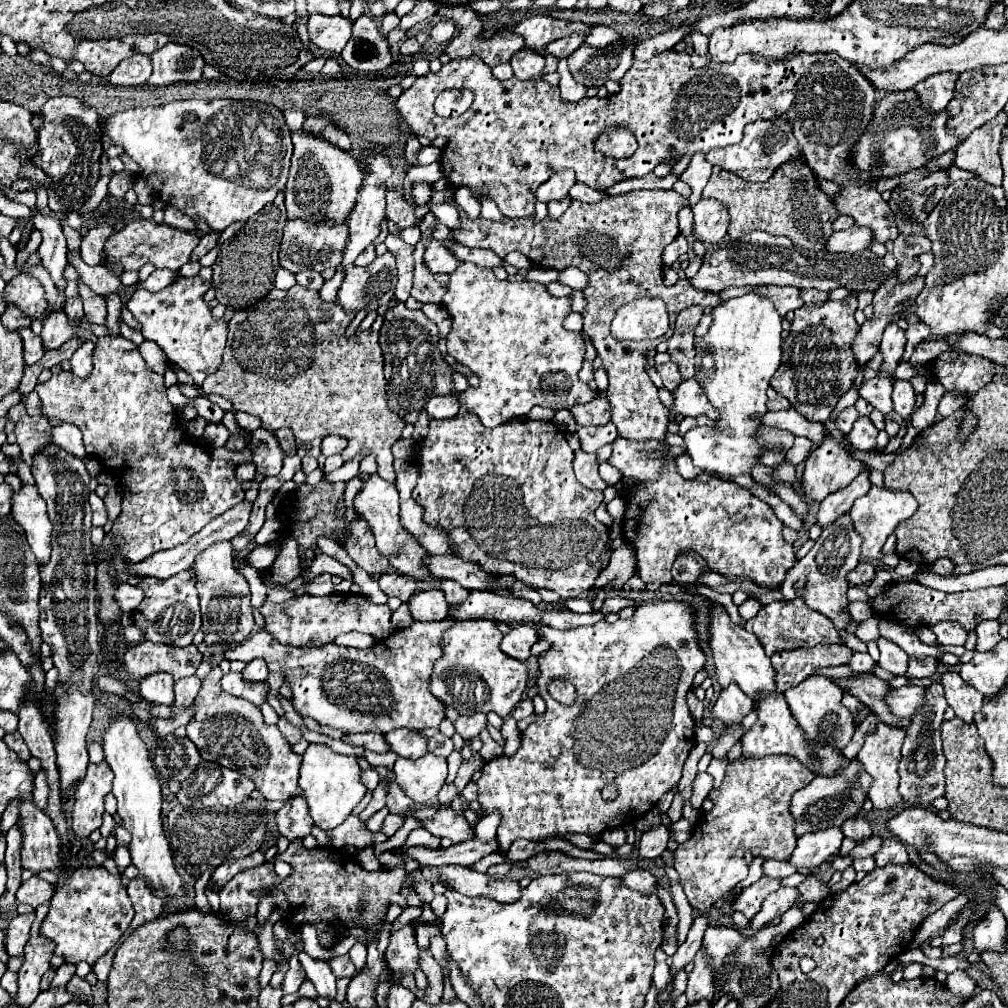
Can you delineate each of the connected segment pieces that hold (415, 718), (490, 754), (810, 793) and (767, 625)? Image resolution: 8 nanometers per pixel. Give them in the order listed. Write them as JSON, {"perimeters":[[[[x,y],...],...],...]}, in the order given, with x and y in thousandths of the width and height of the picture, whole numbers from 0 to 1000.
{"perimeters":[[[[439,614],[439,616],[426,616],[426,618],[410,616],[410,620],[404,622],[402,626],[392,626],[388,630],[388,636],[376,636],[366,644],[336,642],[332,638],[320,640],[320,642],[289,642],[289,640],[279,640],[265,626],[257,626],[249,630],[245,638],[233,642],[231,646],[225,646],[223,654],[227,656],[237,654],[243,658],[251,656],[253,652],[263,654],[269,668],[279,668],[283,672],[283,678],[291,688],[293,705],[299,711],[309,711],[328,723],[336,723],[344,727],[374,725],[378,729],[384,729],[396,721],[418,725],[424,721],[436,721],[436,717],[441,713],[441,697],[426,686],[426,674],[430,670],[432,656],[439,652],[438,632],[451,618],[455,616],[453,614]]],[[[480,723],[476,727],[475,731],[479,736],[479,740],[475,745],[475,748],[478,750],[480,754],[486,755],[491,751],[496,751],[499,749],[499,740],[496,740],[494,737],[492,737],[487,732],[482,723]]],[[[852,753],[842,755],[836,763],[830,763],[828,769],[811,769],[801,781],[791,785],[785,795],[785,807],[791,813],[789,826],[805,826],[814,824],[822,820],[834,820],[840,813],[848,811],[860,793],[860,785],[864,783],[864,769],[858,765],[858,761],[852,757]]],[[[795,592],[789,596],[767,596],[763,600],[757,600],[751,612],[747,612],[745,626],[749,632],[757,638],[759,648],[765,652],[769,646],[785,644],[785,642],[795,642],[795,640],[809,640],[809,638],[836,638],[832,634],[832,628],[826,620],[824,614],[820,614],[816,608],[805,604],[799,600]]]]}

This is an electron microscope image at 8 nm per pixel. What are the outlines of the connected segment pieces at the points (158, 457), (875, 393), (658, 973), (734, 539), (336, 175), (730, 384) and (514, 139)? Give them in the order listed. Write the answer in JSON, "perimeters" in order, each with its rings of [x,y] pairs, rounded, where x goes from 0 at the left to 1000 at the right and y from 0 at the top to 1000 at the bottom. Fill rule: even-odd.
{"perimeters":[[[[120,332],[98,334],[90,372],[76,374],[70,368],[61,368],[47,380],[35,382],[35,388],[41,392],[45,414],[59,414],[80,426],[88,451],[110,457],[122,453],[122,505],[110,529],[120,529],[126,535],[122,551],[130,559],[146,555],[156,545],[184,539],[211,513],[241,497],[243,489],[227,457],[209,457],[203,443],[176,439],[189,438],[189,434],[170,428],[176,420],[176,408],[166,396],[162,374],[146,366],[132,338]]],[[[868,372],[866,376],[860,376],[854,382],[852,392],[856,396],[860,396],[874,410],[882,410],[882,408],[886,408],[884,388],[886,388],[886,378],[880,372]]],[[[661,954],[651,955],[647,967],[647,972],[651,979],[652,986],[655,986],[660,982],[663,975],[665,974],[665,959]]],[[[612,434],[608,439],[608,449],[604,457],[618,467],[620,475],[632,475],[638,479],[636,485],[630,485],[622,491],[622,509],[618,517],[618,533],[632,547],[632,570],[636,570],[640,578],[664,578],[664,568],[670,551],[678,545],[686,545],[691,551],[695,551],[707,566],[713,566],[723,574],[737,572],[757,582],[773,582],[779,574],[781,564],[785,564],[791,559],[791,553],[787,549],[787,541],[783,541],[775,531],[779,521],[769,513],[767,503],[727,477],[719,477],[701,469],[691,471],[689,475],[678,475],[672,469],[670,459],[666,455],[668,453],[662,449],[662,441],[654,443],[652,439],[642,439],[642,443],[634,443],[634,439],[626,439],[616,434]]],[[[301,130],[291,132],[291,144],[293,150],[283,186],[283,205],[287,217],[303,217],[307,223],[322,221],[324,217],[330,221],[342,221],[352,205],[356,186],[360,182],[356,162],[344,150]]],[[[737,293],[723,297],[707,307],[707,322],[703,330],[695,336],[689,354],[689,376],[695,380],[695,386],[701,390],[704,400],[713,408],[709,424],[689,424],[682,428],[682,451],[688,455],[689,463],[711,469],[719,475],[729,475],[731,471],[745,469],[749,461],[755,461],[757,441],[751,436],[755,416],[761,406],[761,386],[767,370],[775,362],[775,313],[769,303],[755,293]]],[[[660,51],[660,53],[650,55],[650,59],[646,59],[646,61],[630,61],[628,66],[626,66],[626,68],[620,72],[620,76],[616,78],[616,90],[614,90],[612,94],[604,94],[604,96],[600,96],[600,98],[596,98],[596,96],[580,96],[580,98],[576,98],[574,102],[561,102],[561,100],[557,100],[557,96],[555,96],[555,86],[545,84],[541,78],[535,78],[535,76],[533,76],[533,78],[521,78],[521,80],[517,80],[517,78],[509,76],[509,78],[503,78],[503,80],[495,80],[495,78],[489,76],[487,66],[485,66],[483,63],[479,63],[479,59],[475,59],[473,55],[467,55],[467,57],[459,57],[459,59],[447,59],[445,63],[441,63],[441,64],[438,66],[436,72],[424,72],[424,74],[420,74],[420,76],[416,76],[404,90],[400,90],[398,96],[394,98],[394,110],[398,112],[400,120],[406,124],[406,128],[408,128],[412,134],[441,136],[441,138],[443,138],[443,144],[439,146],[439,152],[438,152],[436,162],[438,162],[438,168],[439,168],[441,178],[445,180],[445,184],[447,184],[449,188],[463,186],[463,188],[469,191],[469,195],[471,195],[471,193],[475,195],[477,191],[483,193],[485,197],[489,197],[489,199],[493,201],[493,205],[497,207],[497,211],[503,213],[503,215],[523,215],[523,213],[529,213],[529,211],[531,211],[531,188],[533,188],[537,182],[541,182],[549,172],[553,172],[553,170],[557,170],[557,168],[568,168],[574,182],[580,182],[580,184],[584,184],[584,186],[588,186],[588,188],[592,188],[592,189],[600,189],[600,188],[608,186],[608,184],[614,182],[614,180],[620,180],[620,178],[626,178],[626,176],[638,176],[638,174],[646,172],[646,170],[650,168],[650,164],[654,164],[654,162],[670,162],[670,160],[674,160],[674,158],[680,156],[680,154],[703,152],[703,150],[709,148],[709,146],[719,146],[719,144],[733,142],[735,132],[737,132],[737,126],[739,126],[741,122],[749,122],[749,120],[753,120],[753,118],[759,118],[759,120],[765,120],[765,122],[767,122],[771,116],[781,114],[781,120],[783,120],[785,126],[787,126],[787,134],[789,134],[789,138],[791,138],[791,142],[793,142],[793,146],[795,146],[795,152],[797,152],[801,164],[809,170],[809,174],[811,174],[813,178],[826,180],[826,182],[832,186],[832,191],[830,191],[828,197],[826,197],[828,207],[830,207],[832,211],[838,211],[838,213],[846,215],[850,225],[860,225],[860,227],[864,227],[864,231],[866,231],[866,241],[888,239],[888,237],[890,237],[890,225],[888,225],[888,219],[886,219],[886,211],[884,211],[884,207],[880,205],[880,201],[876,199],[874,191],[870,189],[870,186],[868,186],[870,180],[868,180],[868,178],[854,180],[852,168],[844,162],[844,148],[846,148],[846,144],[854,138],[856,130],[858,130],[860,124],[866,120],[866,106],[868,106],[870,88],[860,80],[860,76],[850,68],[848,63],[842,63],[840,59],[830,57],[830,53],[785,53],[785,55],[783,55],[781,59],[777,59],[777,61],[773,61],[773,59],[759,59],[759,57],[751,59],[751,57],[753,57],[753,55],[737,53],[737,55],[733,55],[727,63],[709,63],[709,61],[707,61],[707,63],[703,63],[703,64],[695,66],[695,68],[689,68],[689,66],[686,64],[686,61],[684,61],[684,53],[672,55],[670,51]],[[447,86],[449,86],[449,88],[465,88],[465,90],[469,90],[471,98],[469,98],[469,104],[467,104],[459,114],[449,116],[449,118],[441,118],[441,116],[436,116],[436,114],[430,110],[430,102],[432,102],[432,98],[434,98],[436,92],[439,92],[441,88],[447,88]],[[606,124],[620,124],[620,126],[624,126],[624,128],[632,134],[634,146],[632,146],[632,150],[630,150],[626,156],[622,156],[622,158],[608,158],[608,156],[600,156],[600,154],[588,150],[588,146],[586,146],[586,144],[588,144],[588,138],[590,138],[598,128],[602,128],[602,126],[606,126]]]]}

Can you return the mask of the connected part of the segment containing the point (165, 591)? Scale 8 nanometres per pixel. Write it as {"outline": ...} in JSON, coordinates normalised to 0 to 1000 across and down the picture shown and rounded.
{"outline":[[[189,564],[180,566],[168,574],[140,574],[138,582],[144,584],[144,594],[132,606],[132,616],[144,628],[144,634],[152,638],[164,638],[174,642],[186,642],[191,636],[191,630],[199,624],[199,606],[197,606],[197,590],[195,590],[195,572]]]}

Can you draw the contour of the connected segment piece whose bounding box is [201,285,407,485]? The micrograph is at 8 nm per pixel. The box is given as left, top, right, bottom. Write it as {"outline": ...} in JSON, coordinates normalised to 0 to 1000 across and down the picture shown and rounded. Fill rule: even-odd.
{"outline":[[[293,283],[285,289],[271,287],[263,297],[251,305],[233,309],[227,318],[225,344],[221,350],[221,360],[213,372],[207,372],[199,386],[203,390],[215,390],[229,398],[231,408],[241,408],[259,416],[261,424],[275,428],[287,424],[295,436],[295,451],[318,451],[318,436],[322,432],[338,432],[346,436],[340,455],[350,455],[356,447],[372,449],[376,471],[392,481],[392,465],[388,441],[398,436],[402,418],[384,406],[382,396],[382,376],[380,376],[380,350],[374,338],[374,330],[360,328],[356,334],[342,336],[342,326],[350,313],[340,313],[334,301],[322,301],[316,297],[314,289]]]}

